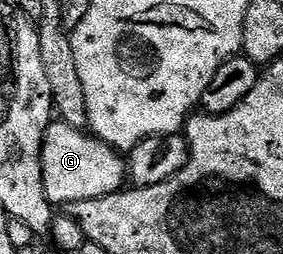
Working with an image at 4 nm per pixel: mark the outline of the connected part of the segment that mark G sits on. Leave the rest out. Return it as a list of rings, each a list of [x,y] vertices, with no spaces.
[[[55,120],[43,134],[43,183],[47,199],[56,207],[67,208],[72,202],[117,194],[128,178],[124,155],[86,129]]]

